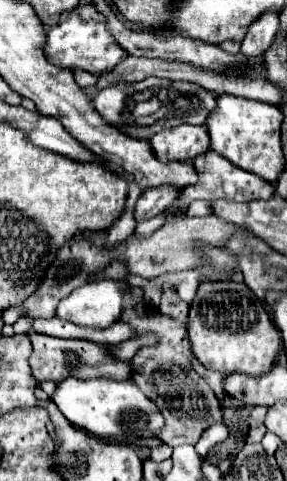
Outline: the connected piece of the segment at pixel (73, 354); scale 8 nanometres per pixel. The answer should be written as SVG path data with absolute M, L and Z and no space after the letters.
M27 331L27 337L31 339L33 353L29 359L29 365L33 369L33 377L41 381L55 381L61 383L67 377L77 377L77 379L91 379L91 377L109 377L115 381L123 381L131 377L131 363L117 361L109 347L99 347L97 343L91 341L75 341L75 339L57 339L49 337L43 333Z

